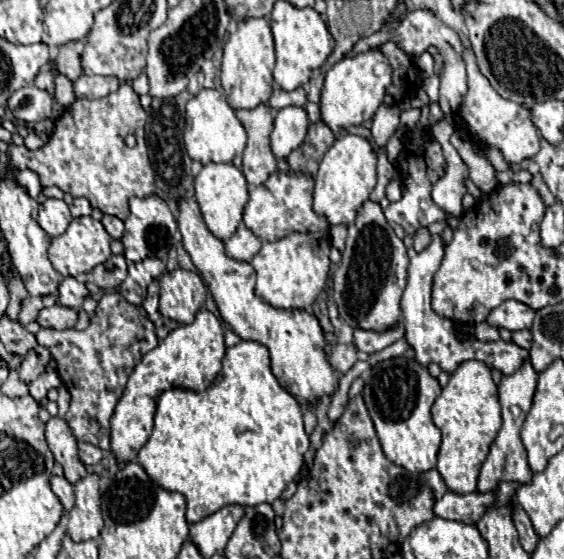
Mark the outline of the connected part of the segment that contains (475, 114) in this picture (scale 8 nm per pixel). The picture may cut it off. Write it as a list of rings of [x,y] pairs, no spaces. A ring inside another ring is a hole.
[[[464,48],[462,56],[466,62],[466,72],[468,72],[468,90],[462,100],[462,106],[458,108],[458,116],[468,128],[470,136],[478,140],[478,144],[484,148],[498,148],[508,164],[514,164],[514,162],[520,164],[522,160],[534,158],[536,152],[540,152],[540,134],[538,134],[538,128],[530,120],[530,110],[524,108],[522,104],[502,98],[490,86],[488,78],[480,74],[474,52],[470,48]]]

